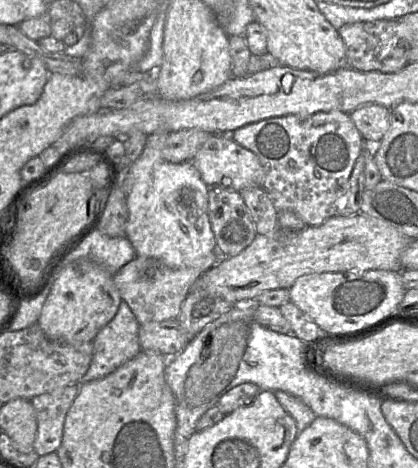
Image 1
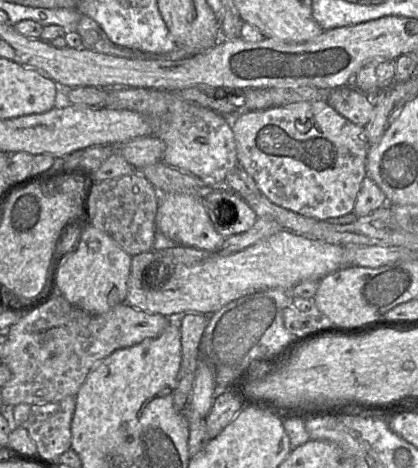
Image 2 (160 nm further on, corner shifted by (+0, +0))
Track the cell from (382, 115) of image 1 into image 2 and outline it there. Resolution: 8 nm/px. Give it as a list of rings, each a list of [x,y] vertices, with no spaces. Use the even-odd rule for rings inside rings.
[[[354,85],[330,91],[327,102],[346,119],[362,127],[369,123],[374,110],[374,99]]]

